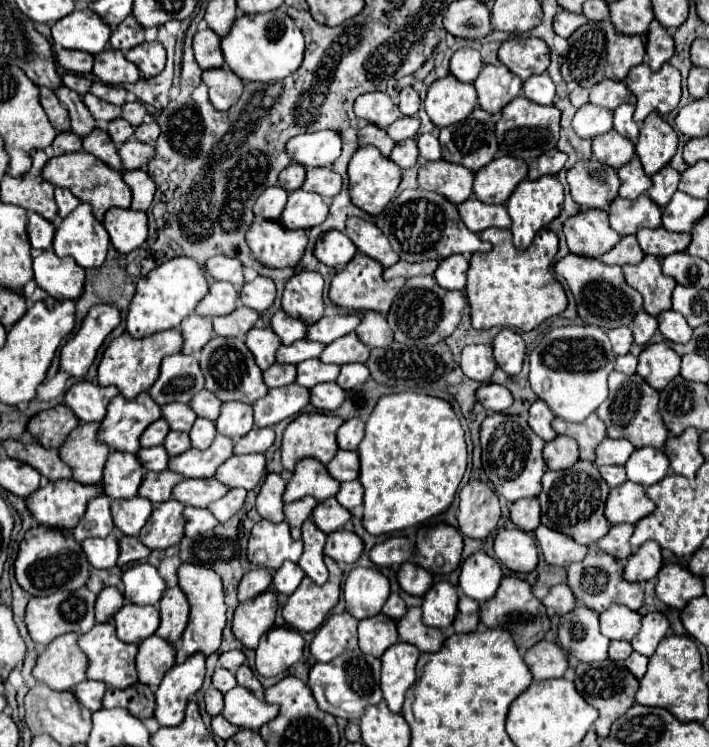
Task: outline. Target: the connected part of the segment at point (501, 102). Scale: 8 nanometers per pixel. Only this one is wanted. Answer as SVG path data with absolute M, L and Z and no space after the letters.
M488 64L478 74L478 80L474 80L474 88L478 92L480 108L490 114L498 114L510 100L520 96L522 80L504 64Z

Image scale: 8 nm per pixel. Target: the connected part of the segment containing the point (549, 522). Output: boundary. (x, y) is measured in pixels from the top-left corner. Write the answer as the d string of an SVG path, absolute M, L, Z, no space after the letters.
M578 460L572 468L560 472L548 470L542 476L542 492L538 496L538 502L542 506L542 524L570 536L584 546L598 542L610 530L610 524L604 516L606 498L608 484L602 480L596 464L588 460Z

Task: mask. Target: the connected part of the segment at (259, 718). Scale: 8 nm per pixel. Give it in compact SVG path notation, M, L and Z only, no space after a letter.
M236 686L224 694L222 716L238 728L260 730L266 722L278 716L278 706L258 700L250 690Z

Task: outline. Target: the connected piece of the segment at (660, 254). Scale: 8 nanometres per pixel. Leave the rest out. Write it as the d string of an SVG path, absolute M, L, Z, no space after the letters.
M642 228L642 230L638 230L636 238L638 238L644 254L656 256L656 258L664 258L674 252L684 252L692 240L690 234L670 232L666 228L656 228L656 230Z

